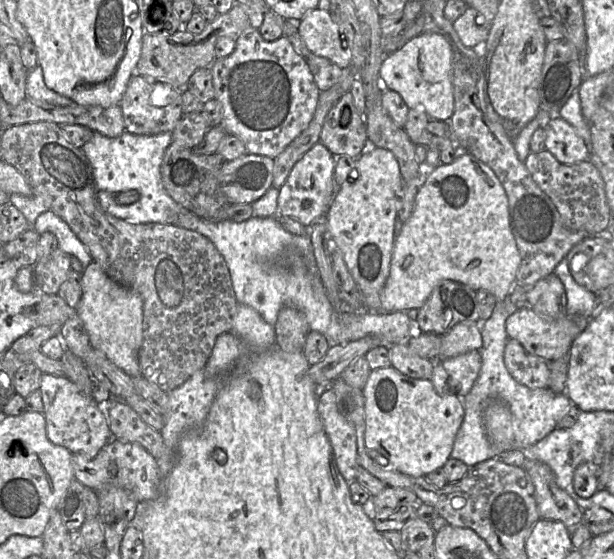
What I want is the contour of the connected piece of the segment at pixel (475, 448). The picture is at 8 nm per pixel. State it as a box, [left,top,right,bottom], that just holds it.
[450,293,574,467]

